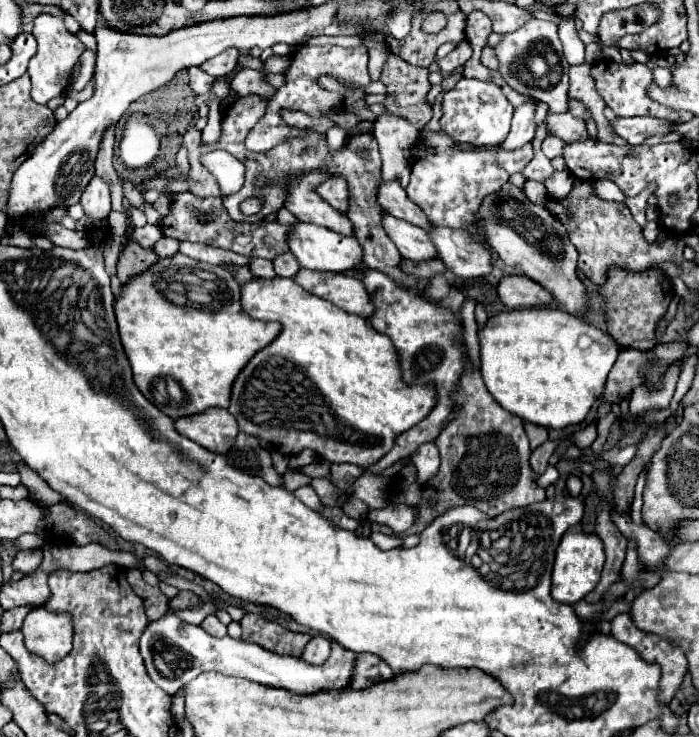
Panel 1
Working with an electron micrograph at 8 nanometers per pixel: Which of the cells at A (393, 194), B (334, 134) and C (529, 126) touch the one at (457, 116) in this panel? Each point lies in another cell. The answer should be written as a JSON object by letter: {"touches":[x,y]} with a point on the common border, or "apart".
{"A":"apart","B":"apart","C":{"touches":[510,127]}}

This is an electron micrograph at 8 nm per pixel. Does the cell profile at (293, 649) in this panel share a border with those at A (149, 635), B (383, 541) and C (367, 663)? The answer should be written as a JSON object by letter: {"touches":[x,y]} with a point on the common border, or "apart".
{"A":{"touches":[269,650]},"B":"apart","C":"apart"}

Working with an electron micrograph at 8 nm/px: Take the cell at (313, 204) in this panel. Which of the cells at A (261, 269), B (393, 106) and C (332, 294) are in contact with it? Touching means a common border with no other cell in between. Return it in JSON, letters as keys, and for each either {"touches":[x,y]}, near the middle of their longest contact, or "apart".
{"A":"apart","B":"apart","C":"apart"}

